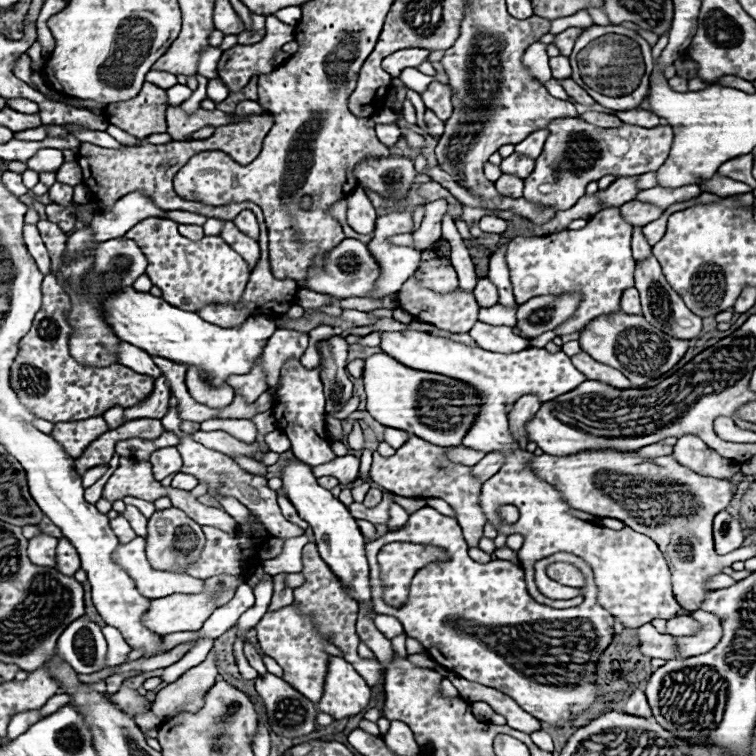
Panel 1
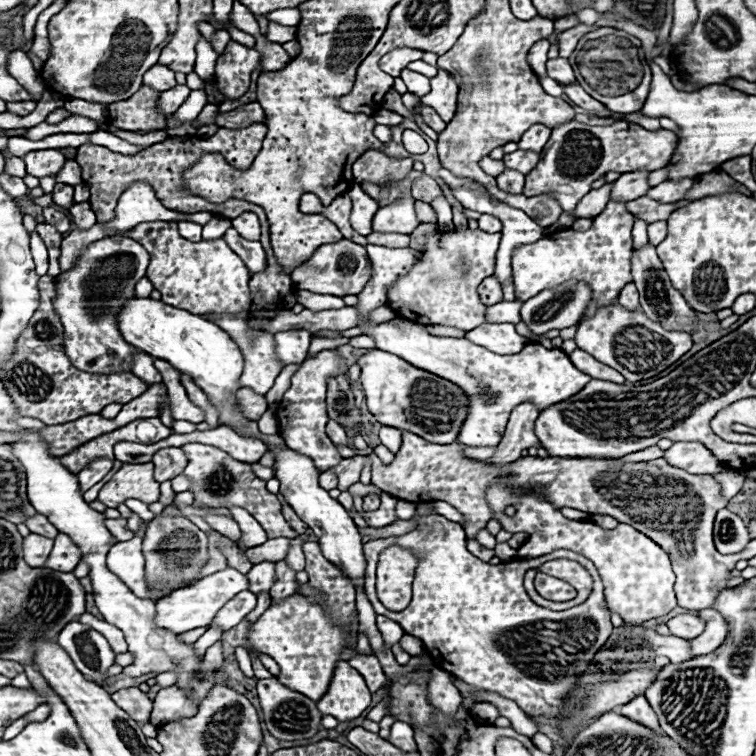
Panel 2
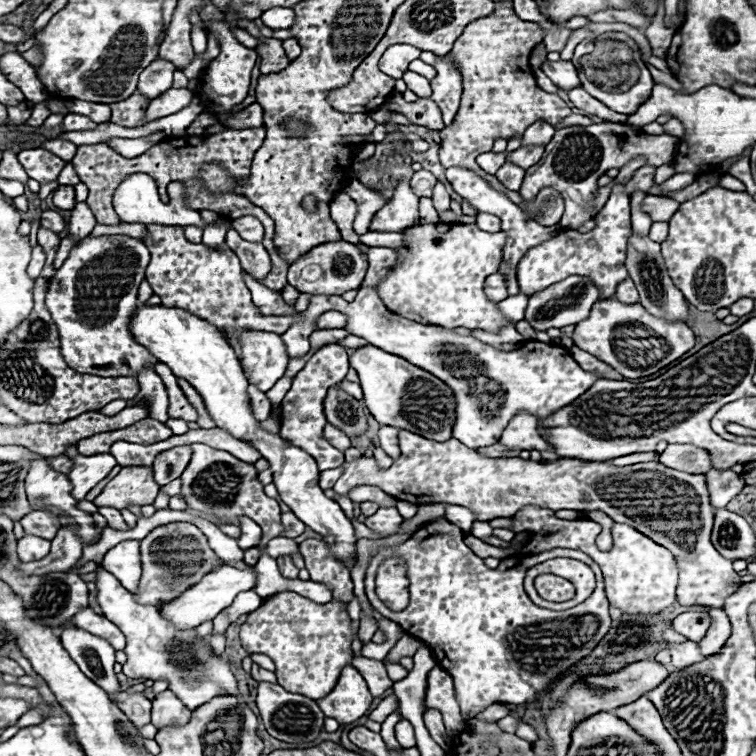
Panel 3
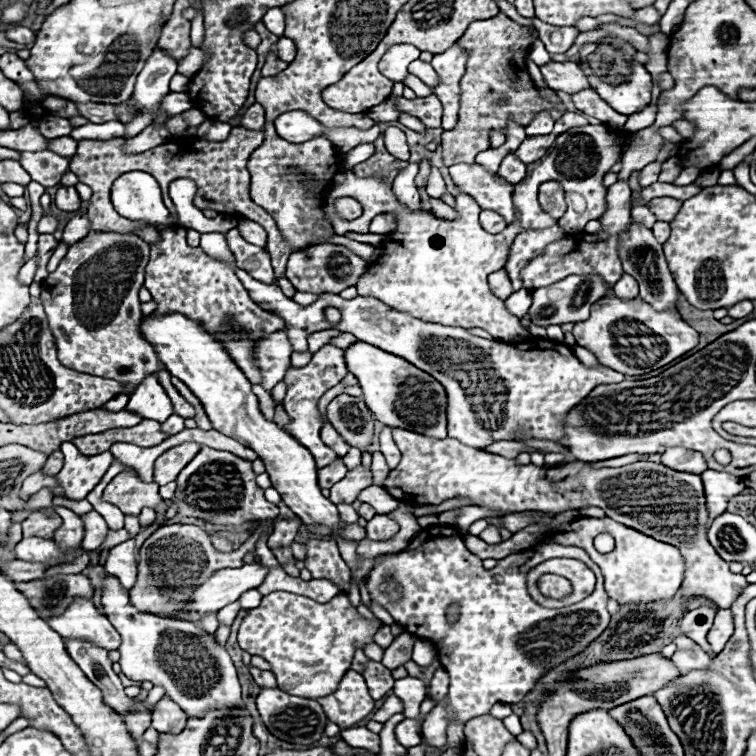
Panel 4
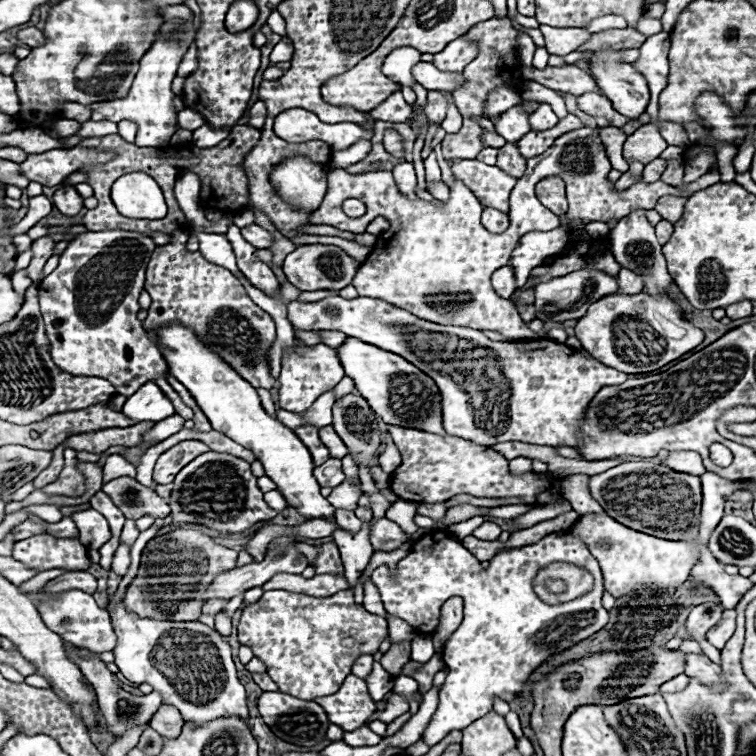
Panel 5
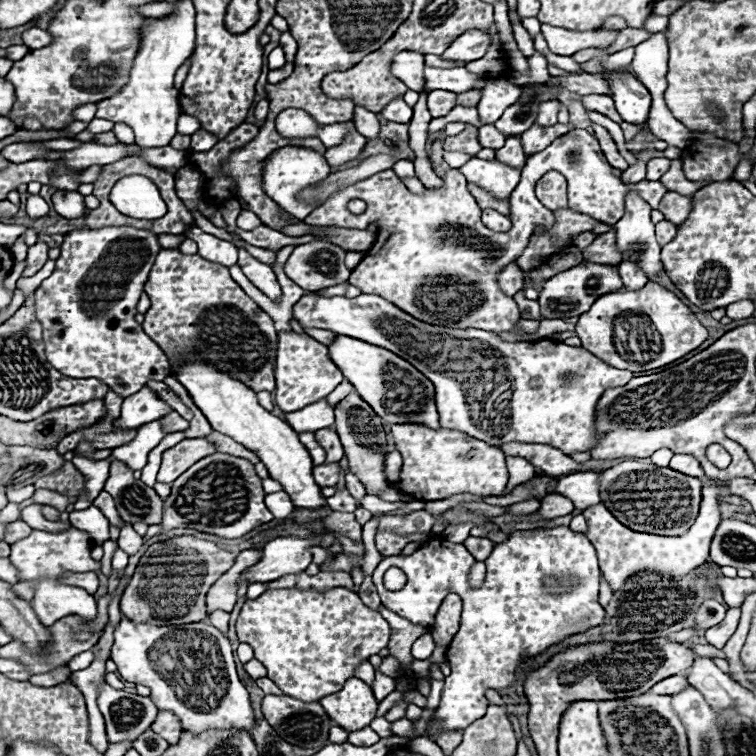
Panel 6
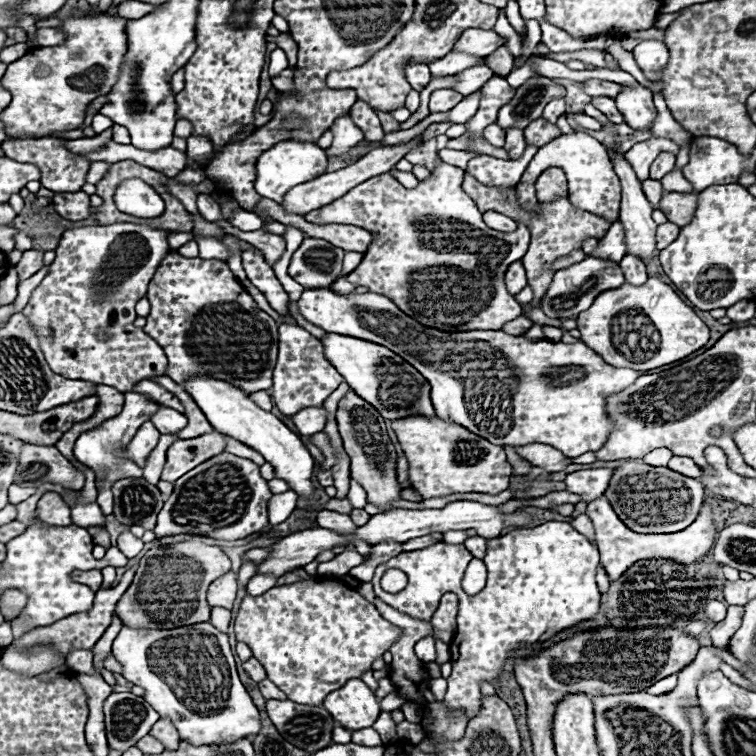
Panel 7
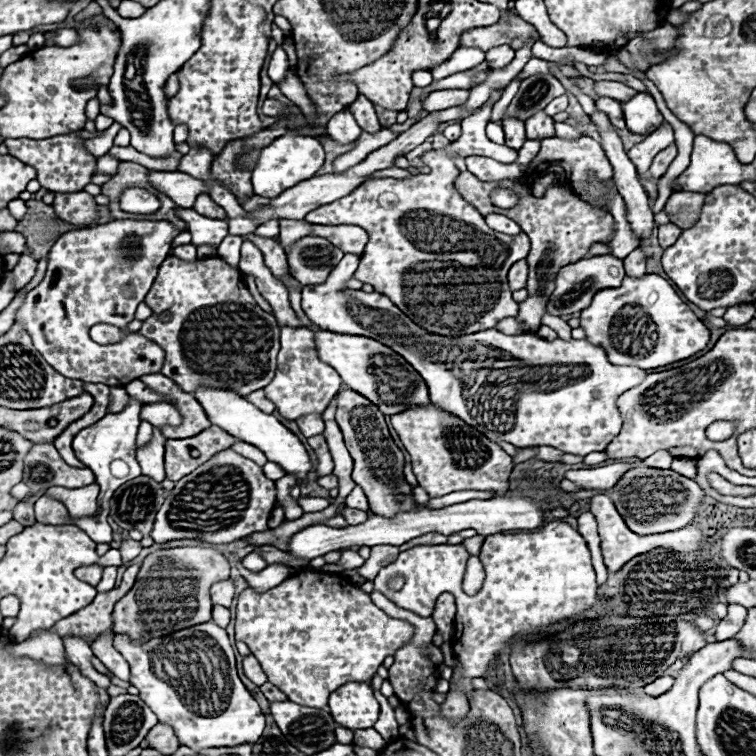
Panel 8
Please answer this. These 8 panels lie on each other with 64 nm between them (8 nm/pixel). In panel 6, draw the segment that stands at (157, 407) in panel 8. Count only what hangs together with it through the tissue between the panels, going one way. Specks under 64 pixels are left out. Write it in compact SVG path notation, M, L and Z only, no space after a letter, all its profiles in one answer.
M170 412L168 416L162 418L162 422L164 422L166 432L182 432L182 430L186 430L190 426L190 422L184 420L178 412Z

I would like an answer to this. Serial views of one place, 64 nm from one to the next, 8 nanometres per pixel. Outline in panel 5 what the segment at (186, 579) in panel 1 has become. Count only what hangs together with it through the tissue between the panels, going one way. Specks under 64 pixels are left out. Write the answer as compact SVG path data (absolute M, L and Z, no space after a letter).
M120 544L112 559L111 570L121 577L126 576L130 566L130 546Z

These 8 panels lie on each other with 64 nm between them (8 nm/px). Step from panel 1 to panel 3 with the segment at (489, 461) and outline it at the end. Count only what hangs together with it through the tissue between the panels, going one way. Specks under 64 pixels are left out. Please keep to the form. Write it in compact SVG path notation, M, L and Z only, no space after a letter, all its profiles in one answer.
M518 412L518 416L510 420L500 438L500 444L510 452L510 456L504 458L520 456L522 450L552 450L552 446L536 434L536 416L532 416L530 412Z

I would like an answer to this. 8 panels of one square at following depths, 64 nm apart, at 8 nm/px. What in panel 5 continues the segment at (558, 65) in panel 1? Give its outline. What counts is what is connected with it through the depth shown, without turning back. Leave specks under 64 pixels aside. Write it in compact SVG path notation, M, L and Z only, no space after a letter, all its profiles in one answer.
M574 64L568 66L546 66L544 70L534 70L534 80L544 84L546 88L552 88L556 92L566 92L580 96L584 92L598 92L598 86L594 78L580 70Z

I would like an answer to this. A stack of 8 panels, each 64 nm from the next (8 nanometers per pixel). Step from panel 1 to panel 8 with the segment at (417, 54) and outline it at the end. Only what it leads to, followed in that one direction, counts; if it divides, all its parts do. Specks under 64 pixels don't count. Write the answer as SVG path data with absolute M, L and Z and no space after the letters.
M414 70L414 72L412 72L412 82L414 82L414 86L418 86L418 88L428 86L428 84L432 82L430 70Z

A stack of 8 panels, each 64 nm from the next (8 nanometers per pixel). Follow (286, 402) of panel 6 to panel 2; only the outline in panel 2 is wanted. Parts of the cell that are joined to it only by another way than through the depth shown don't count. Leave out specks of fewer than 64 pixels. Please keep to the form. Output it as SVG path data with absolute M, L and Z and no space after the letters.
M322 350L316 354L316 358L306 360L300 364L300 368L290 378L290 388L284 392L284 398L278 408L278 422L280 422L280 434L286 440L288 448L294 448L294 452L302 452L304 456L310 456L314 466L318 470L326 470L336 466L342 456L336 452L334 444L326 436L326 380L330 376L344 374L348 370L344 358L336 350Z

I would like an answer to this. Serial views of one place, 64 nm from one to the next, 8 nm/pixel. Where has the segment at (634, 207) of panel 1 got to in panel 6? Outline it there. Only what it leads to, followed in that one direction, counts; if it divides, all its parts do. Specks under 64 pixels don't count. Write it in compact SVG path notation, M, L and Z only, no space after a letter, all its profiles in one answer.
M668 192L662 200L660 200L660 206L658 210L664 214L666 220L674 222L674 224L682 224L688 214L690 214L690 198L688 196L680 196L676 192Z

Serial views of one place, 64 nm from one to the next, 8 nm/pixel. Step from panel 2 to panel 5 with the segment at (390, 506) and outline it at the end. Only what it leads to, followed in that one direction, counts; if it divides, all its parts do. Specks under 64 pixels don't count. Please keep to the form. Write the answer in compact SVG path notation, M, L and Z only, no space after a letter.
M380 518L374 522L374 526L370 528L370 542L372 546L376 546L378 550L384 552L392 552L396 548L400 548L404 542L408 540L418 540L424 534L424 530L420 530L418 534L414 534L412 538L406 538L406 534L400 530L398 524L394 524L388 518Z

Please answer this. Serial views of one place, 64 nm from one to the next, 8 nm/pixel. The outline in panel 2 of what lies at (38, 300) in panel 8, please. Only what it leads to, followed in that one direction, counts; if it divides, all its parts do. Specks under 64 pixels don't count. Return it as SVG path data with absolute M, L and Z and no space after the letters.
M110 236L110 238L92 242L70 270L56 276L58 296L54 298L54 310L60 316L64 326L66 354L76 368L84 372L96 372L96 374L110 374L110 372L124 372L124 370L128 372L132 368L132 356L130 356L132 346L120 336L116 316L122 302L134 296L134 286L144 276L148 262L150 262L148 252L136 240L126 236Z

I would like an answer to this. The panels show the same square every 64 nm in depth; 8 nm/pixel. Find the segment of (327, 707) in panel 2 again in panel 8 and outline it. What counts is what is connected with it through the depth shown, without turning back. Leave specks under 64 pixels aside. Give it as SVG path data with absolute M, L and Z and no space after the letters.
M350 682L334 690L328 708L332 718L348 730L372 728L380 714L380 704L366 682Z

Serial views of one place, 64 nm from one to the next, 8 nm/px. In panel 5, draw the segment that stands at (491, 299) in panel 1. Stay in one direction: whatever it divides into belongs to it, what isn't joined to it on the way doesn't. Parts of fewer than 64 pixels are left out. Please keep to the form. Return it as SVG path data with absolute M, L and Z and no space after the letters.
M502 266L498 268L498 272L492 274L492 286L498 292L498 296L502 298L510 298L516 292L516 284L514 284L514 272L510 266Z

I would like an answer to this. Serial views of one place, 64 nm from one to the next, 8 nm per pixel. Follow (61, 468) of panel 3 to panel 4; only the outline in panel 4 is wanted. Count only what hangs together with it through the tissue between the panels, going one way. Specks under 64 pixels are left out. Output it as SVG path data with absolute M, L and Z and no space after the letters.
M54 452L54 454L48 456L48 460L46 460L46 464L44 464L42 470L44 470L46 474L50 474L50 476L56 476L56 474L62 470L62 466L64 466L62 452Z

